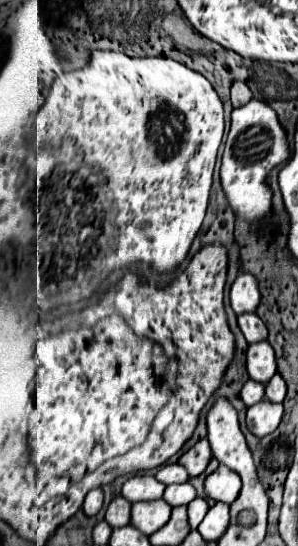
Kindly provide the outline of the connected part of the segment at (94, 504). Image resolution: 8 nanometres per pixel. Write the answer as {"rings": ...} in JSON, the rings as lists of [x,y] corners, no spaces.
{"rings":[[[91,489],[85,497],[85,503],[83,503],[83,511],[87,515],[95,515],[103,505],[103,491],[101,489]]]}

